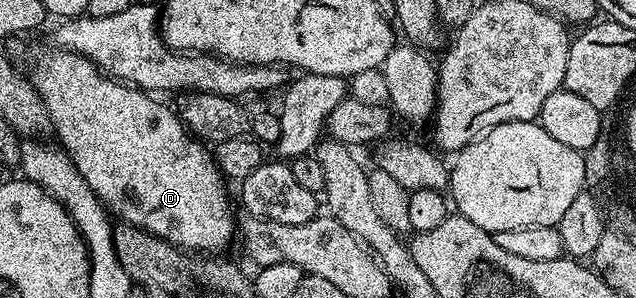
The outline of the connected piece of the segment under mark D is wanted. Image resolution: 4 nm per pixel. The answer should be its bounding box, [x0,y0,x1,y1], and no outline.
[31,49,235,253]

